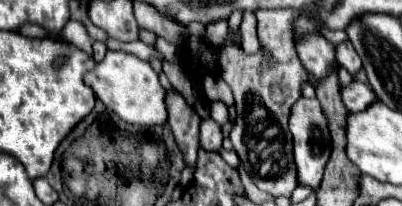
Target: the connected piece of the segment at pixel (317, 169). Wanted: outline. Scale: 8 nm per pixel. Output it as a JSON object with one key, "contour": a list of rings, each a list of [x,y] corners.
{"contour":[[[301,97],[291,111],[289,129],[293,133],[293,155],[295,155],[295,163],[297,163],[297,171],[299,171],[299,183],[317,189],[323,179],[323,169],[331,155],[329,125],[327,125],[327,117],[325,117],[319,101]]]}

